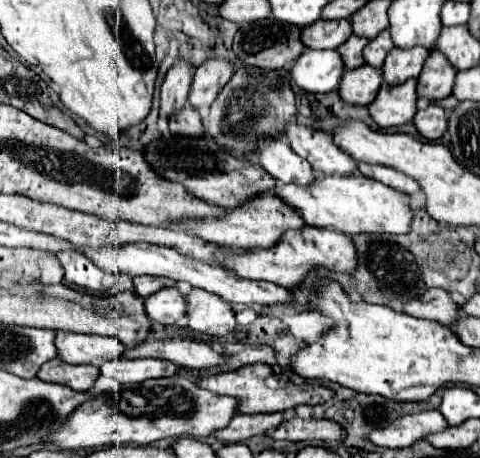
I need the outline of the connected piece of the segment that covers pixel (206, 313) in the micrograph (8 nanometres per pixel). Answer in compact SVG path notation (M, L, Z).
M194 288L186 296L186 320L192 332L216 338L230 334L236 326L232 306L220 296L200 288Z

